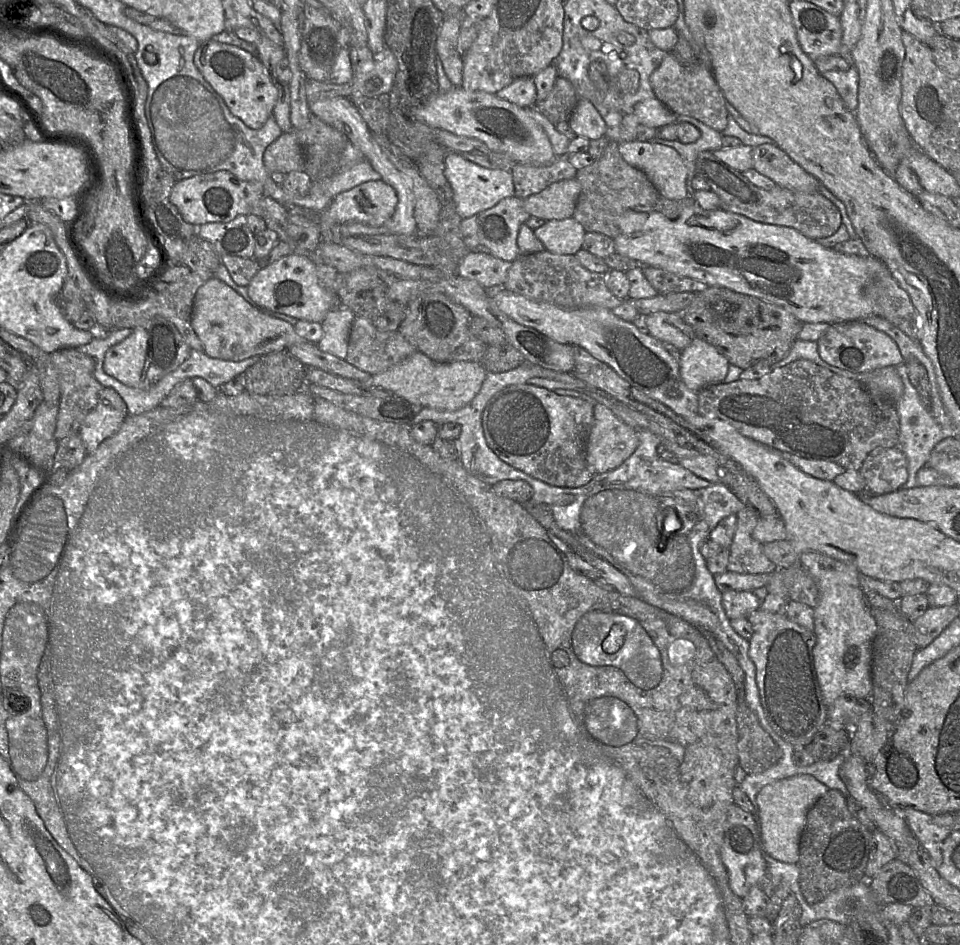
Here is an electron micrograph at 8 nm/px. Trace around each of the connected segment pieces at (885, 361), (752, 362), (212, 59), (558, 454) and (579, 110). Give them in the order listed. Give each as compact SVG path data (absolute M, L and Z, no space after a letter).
M863 321L831 324L826 334L817 342L820 357L825 362L851 372L865 373L886 366L897 367L904 362L895 341Z
M716 286L696 293L681 315L696 337L714 346L730 364L743 370L772 366L782 360L798 339L803 326L798 318L781 306Z
M210 39L200 43L194 55L194 63L205 80L222 97L230 112L247 127L260 129L273 115L278 89L257 56L234 45Z
M527 383L517 384L502 389L489 400L482 413L482 427L488 446L505 463L549 485L557 487L579 488L588 484L597 474L588 464L586 456L587 440L594 423L593 409L594 407L590 402L580 397L560 395L555 391Z
M579 99L569 123L576 136L583 136L589 140L606 137L606 123L593 103L587 99Z

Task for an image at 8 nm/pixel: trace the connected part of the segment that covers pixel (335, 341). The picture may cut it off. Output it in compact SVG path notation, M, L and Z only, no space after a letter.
M343 307L331 309L323 320L323 337L317 343L320 350L345 359L352 323L356 314Z

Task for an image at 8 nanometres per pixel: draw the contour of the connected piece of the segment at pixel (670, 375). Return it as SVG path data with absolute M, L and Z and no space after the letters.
M504 287L488 288L490 299L505 315L561 344L581 346L607 364L633 387L687 419L698 413L698 393L690 390L680 373L681 350L641 332L633 322L617 317L612 310L587 307L565 310L547 302L531 300Z

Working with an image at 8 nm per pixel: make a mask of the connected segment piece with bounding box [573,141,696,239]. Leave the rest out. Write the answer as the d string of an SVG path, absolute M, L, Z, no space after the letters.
M610 141L602 156L577 171L581 192L573 214L586 232L598 232L614 239L619 234L618 218L626 211L660 212L676 219L682 211L696 203L693 196L683 200L664 197L640 169L628 164L619 152L619 142Z

